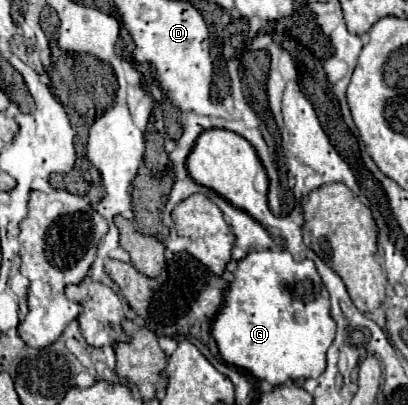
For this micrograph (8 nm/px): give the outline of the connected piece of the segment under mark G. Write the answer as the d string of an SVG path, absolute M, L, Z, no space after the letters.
M250 250L238 262L234 280L230 282L224 304L212 320L210 332L218 344L220 356L252 374L256 380L266 380L272 386L298 378L316 378L326 368L326 350L334 342L336 322L330 316L330 296L320 280L312 260L296 262L286 250Z

